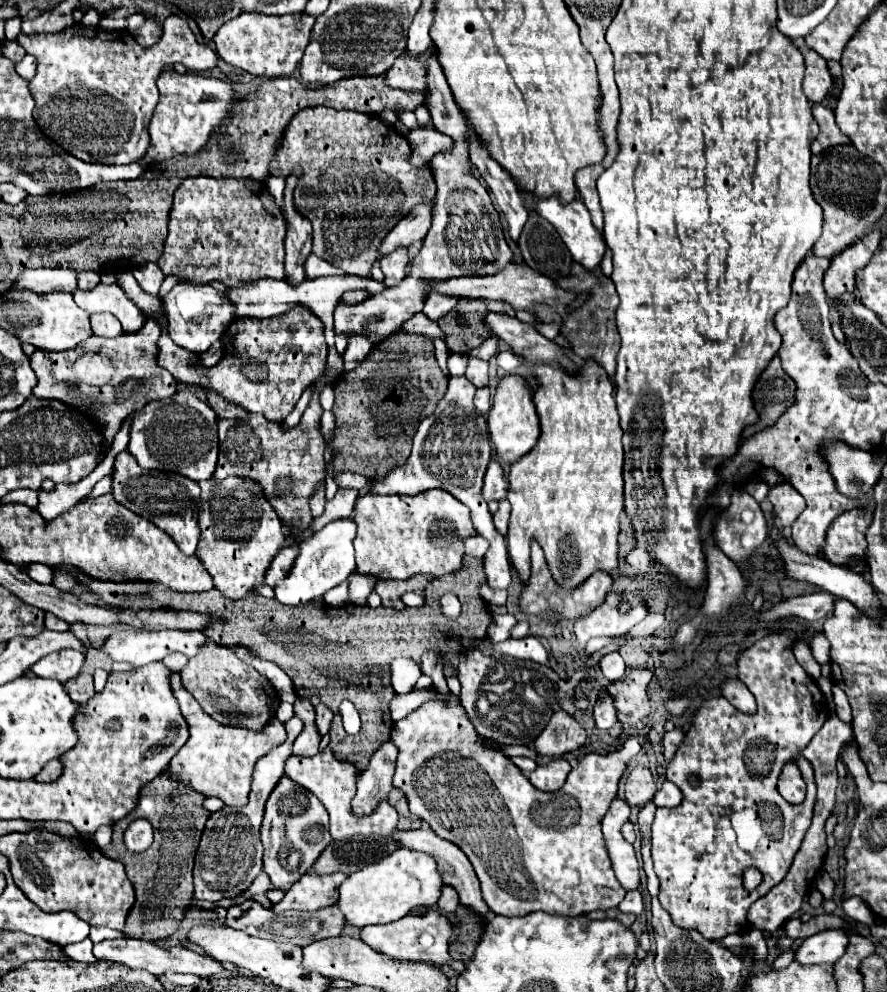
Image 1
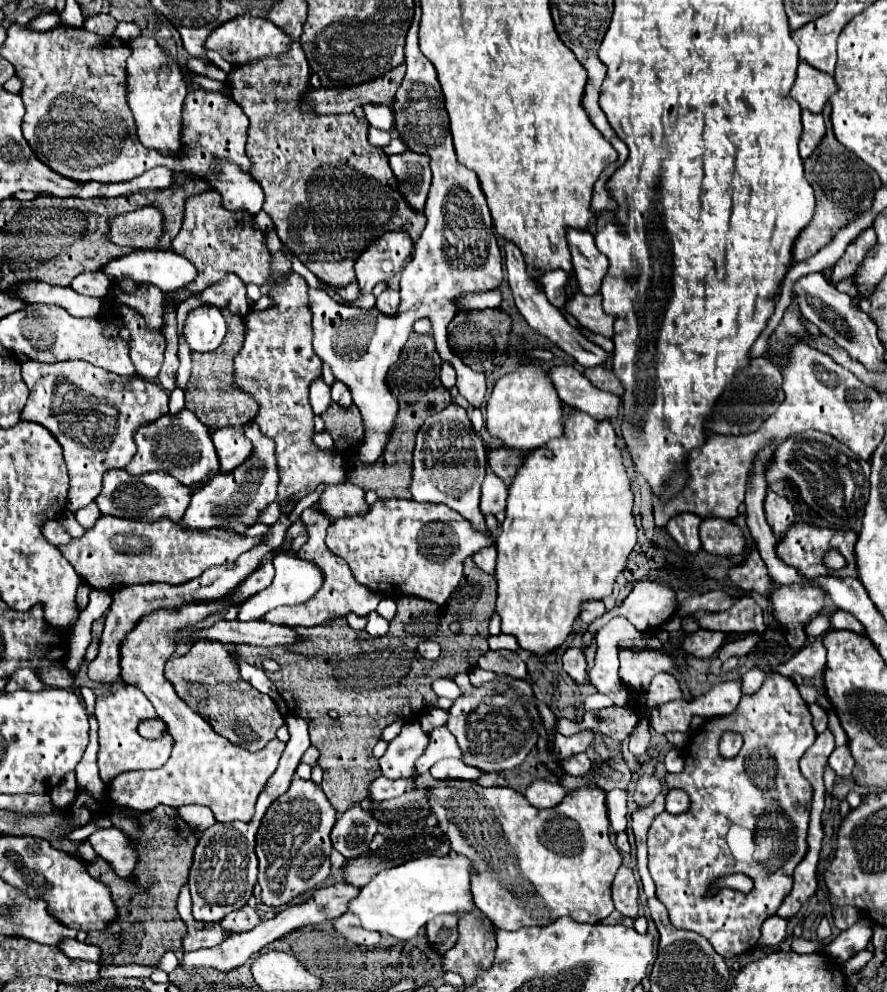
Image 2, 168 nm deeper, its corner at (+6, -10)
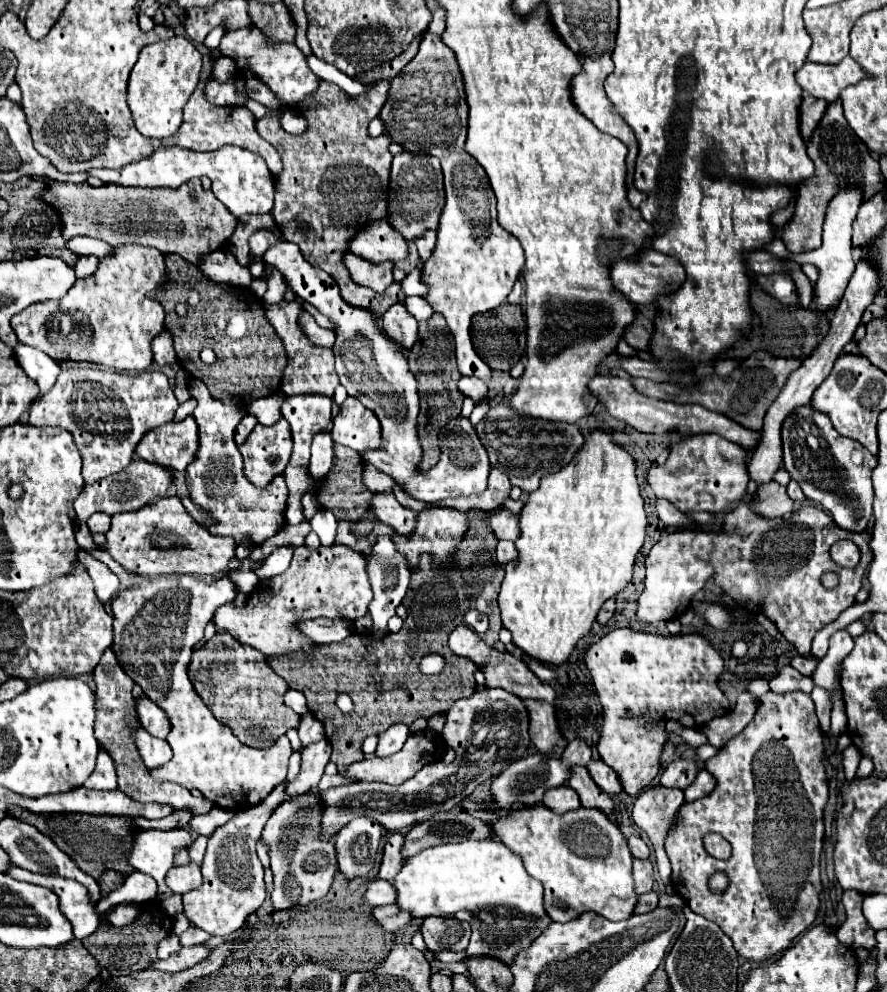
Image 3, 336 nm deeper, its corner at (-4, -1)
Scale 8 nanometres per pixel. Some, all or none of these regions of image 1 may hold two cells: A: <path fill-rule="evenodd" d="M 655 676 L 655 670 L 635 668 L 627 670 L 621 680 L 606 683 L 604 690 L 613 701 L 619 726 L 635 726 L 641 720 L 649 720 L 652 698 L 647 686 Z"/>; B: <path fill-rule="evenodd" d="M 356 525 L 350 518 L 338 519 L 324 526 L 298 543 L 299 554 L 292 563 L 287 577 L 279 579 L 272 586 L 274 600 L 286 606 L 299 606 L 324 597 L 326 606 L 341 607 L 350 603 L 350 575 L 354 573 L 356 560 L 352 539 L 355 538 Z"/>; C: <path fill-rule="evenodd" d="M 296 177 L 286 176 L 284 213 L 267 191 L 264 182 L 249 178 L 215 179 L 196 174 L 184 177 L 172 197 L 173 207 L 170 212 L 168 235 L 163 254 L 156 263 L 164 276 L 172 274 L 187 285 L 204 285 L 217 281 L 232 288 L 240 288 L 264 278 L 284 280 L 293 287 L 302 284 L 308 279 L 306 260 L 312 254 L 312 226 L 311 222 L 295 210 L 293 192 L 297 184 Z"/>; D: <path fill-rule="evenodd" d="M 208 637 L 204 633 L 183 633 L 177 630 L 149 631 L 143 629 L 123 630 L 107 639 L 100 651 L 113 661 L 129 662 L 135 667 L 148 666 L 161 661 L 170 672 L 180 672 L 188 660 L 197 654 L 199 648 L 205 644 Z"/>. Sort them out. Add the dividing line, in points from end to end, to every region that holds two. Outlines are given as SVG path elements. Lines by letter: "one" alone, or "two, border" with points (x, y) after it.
A: one
B: two, border (349, 577), (342, 579), (324, 596)
C: two, border (283, 213), (286, 223), (283, 240), (285, 253), (283, 259), (284, 279)
D: two, border (189, 659), (181, 651), (172, 651), (161, 661)

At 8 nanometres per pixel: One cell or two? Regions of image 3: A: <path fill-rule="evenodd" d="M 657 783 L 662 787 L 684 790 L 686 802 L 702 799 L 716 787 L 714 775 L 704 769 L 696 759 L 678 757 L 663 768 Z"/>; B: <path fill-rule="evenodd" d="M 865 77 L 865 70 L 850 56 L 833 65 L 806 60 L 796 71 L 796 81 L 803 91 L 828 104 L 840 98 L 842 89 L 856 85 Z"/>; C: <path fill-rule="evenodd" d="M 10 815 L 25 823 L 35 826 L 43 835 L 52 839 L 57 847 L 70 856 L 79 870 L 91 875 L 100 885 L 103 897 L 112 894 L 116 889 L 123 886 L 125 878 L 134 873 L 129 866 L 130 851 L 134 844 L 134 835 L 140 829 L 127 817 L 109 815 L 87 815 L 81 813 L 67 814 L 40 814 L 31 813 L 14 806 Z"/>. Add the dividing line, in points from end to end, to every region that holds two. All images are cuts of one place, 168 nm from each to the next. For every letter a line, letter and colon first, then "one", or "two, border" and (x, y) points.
A: two, border (701, 765), (697, 775), (683, 789)
B: one
C: two, border (125, 877), (115, 870), (108, 869), (101, 874), (99, 883)

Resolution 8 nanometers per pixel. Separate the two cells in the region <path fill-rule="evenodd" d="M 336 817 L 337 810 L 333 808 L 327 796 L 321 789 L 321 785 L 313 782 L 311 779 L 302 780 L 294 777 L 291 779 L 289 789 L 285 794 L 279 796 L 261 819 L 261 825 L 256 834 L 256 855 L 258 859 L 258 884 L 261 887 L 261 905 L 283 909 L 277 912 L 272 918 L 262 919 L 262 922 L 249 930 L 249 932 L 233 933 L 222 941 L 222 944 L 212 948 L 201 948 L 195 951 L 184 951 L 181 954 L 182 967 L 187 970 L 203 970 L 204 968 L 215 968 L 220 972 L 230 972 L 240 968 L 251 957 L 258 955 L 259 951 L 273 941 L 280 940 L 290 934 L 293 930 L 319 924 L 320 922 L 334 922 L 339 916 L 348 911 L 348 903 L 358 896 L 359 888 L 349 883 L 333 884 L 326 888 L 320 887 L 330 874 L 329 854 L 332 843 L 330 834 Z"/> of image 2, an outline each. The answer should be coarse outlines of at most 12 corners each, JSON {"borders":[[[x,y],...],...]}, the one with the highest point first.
{"borders":[[[291,779],[256,834],[261,905],[284,907],[330,874],[337,810]],[[319,887],[249,932],[184,951],[187,970],[230,972],[293,930],[334,922],[359,888]]]}

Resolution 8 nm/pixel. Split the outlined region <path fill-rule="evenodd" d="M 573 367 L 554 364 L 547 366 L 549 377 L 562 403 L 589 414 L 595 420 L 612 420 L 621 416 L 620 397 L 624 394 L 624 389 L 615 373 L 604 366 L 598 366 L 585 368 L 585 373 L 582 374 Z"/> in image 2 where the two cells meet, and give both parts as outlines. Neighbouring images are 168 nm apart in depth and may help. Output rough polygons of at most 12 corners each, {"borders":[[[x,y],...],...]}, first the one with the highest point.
{"borders":[[[547,366],[564,405],[595,420],[620,413],[620,396],[574,366]],[[604,366],[585,368],[584,376],[600,390],[620,397],[623,386]]]}

